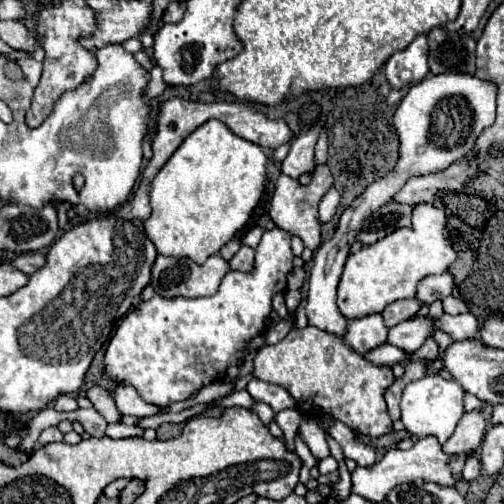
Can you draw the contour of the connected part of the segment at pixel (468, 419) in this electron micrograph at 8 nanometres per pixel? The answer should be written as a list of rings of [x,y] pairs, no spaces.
[[[480,410],[466,412],[462,420],[458,422],[454,434],[448,438],[448,442],[442,446],[446,454],[466,454],[480,446],[486,432],[486,422],[480,414]]]

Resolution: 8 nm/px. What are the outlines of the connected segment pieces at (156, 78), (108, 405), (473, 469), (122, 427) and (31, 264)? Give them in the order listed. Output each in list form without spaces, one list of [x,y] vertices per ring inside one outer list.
[[[154,66],[154,72],[150,72],[150,84],[146,86],[146,96],[148,98],[154,98],[158,96],[160,92],[164,92],[164,82],[162,82],[162,68]]]
[[[100,386],[88,388],[86,398],[88,398],[88,400],[92,402],[92,406],[106,418],[106,422],[120,422],[122,414],[118,412],[118,408],[116,408],[112,396],[110,396],[104,388],[100,388]]]
[[[470,454],[470,456],[466,458],[466,462],[464,462],[462,478],[464,478],[464,480],[474,480],[474,478],[478,478],[478,474],[480,474],[480,460],[478,460],[474,454]]]
[[[108,424],[106,434],[110,438],[130,438],[130,436],[142,436],[144,430],[140,426],[126,426],[126,424]]]
[[[26,252],[26,254],[18,254],[12,262],[14,268],[18,268],[24,274],[34,274],[40,266],[44,266],[44,252]]]

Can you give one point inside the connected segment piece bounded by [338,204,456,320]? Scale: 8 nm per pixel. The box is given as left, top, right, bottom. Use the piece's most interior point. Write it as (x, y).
(377, 275)

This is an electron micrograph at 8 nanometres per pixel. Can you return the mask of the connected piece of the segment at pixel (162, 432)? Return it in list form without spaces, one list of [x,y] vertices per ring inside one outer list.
[[[162,424],[158,428],[158,440],[168,440],[168,438],[176,438],[182,432],[182,424]]]

